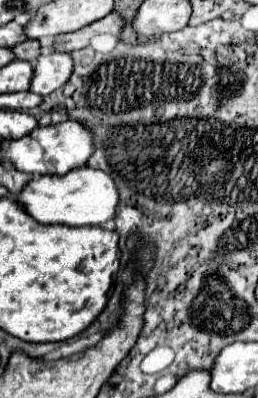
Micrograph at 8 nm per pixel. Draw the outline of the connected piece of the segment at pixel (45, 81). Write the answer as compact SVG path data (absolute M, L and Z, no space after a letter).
M47 52L37 58L37 68L31 82L31 92L47 96L61 88L73 72L73 58L67 52Z

